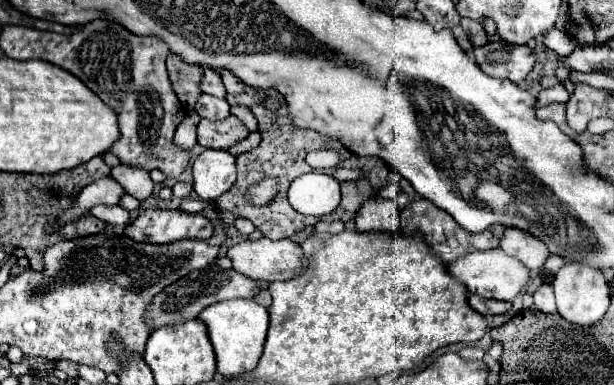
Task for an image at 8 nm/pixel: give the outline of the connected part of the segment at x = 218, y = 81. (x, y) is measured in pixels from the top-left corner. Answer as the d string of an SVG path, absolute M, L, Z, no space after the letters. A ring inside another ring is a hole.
M204 68L202 80L200 80L200 90L206 92L206 94L212 94L212 96L218 96L218 98L224 98L224 96L226 96L226 90L224 90L224 84L222 84L222 78L220 78L220 72L216 72L214 68Z

